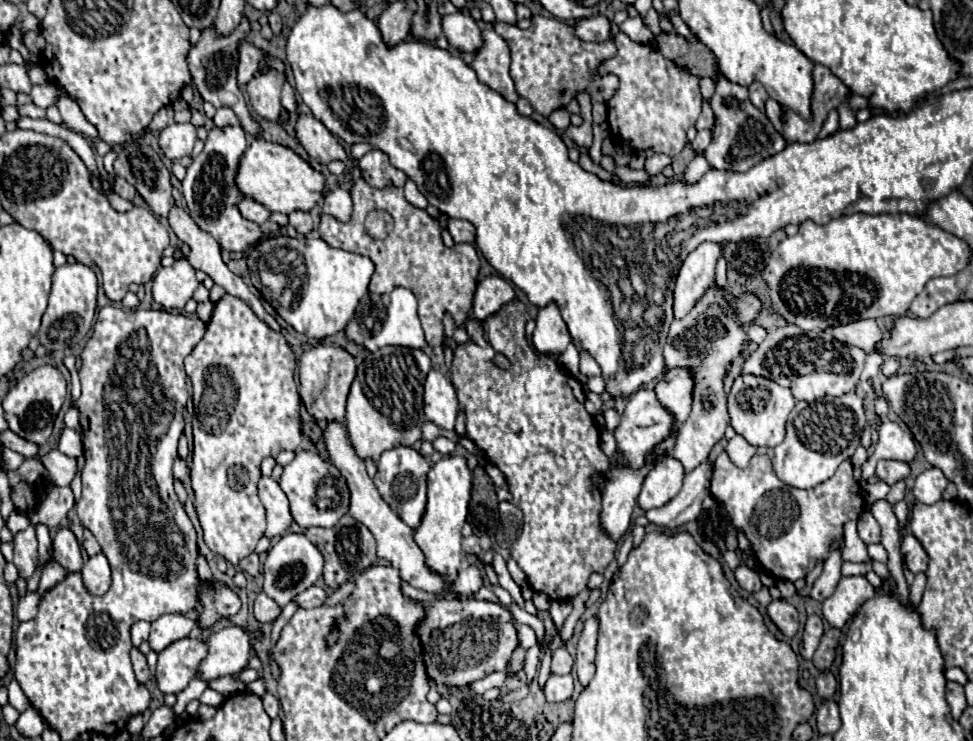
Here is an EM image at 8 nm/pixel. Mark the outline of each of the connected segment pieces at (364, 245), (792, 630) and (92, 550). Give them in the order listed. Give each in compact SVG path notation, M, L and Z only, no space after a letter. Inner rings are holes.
M358 178L350 190L354 210L348 222L340 222L334 216L322 214L318 234L330 246L356 252L362 256L370 256L376 272L372 274L370 292L386 294L398 286L404 286L414 292L418 298L418 316L422 320L422 328L426 334L426 342L430 346L442 346L444 338L444 314L452 314L456 328L466 328L472 342L484 346L484 330L480 320L468 320L472 312L472 298L478 284L480 274L480 258L472 244L454 244L452 248L444 246L440 236L440 224L426 210L412 206L404 198L404 190L396 186L388 188L372 188L364 178ZM372 210L386 210L394 218L394 230L384 240L374 240L364 230L364 218Z
M772 600L766 608L770 620L778 626L778 630L784 636L794 636L798 632L798 612L792 604L784 602L784 600Z
M84 530L84 540L82 540L82 546L88 553L88 556L96 556L100 552L100 544L96 542L94 534L90 530Z

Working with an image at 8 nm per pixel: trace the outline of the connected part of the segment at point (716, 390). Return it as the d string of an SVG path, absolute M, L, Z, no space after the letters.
M716 286L708 288L702 300L690 310L682 320L674 320L664 346L664 358L668 368L686 366L694 374L694 406L688 420L682 424L676 444L672 448L672 458L680 460L684 472L692 472L696 466L706 462L712 446L724 436L730 422L724 396L724 370L726 366L748 346L746 328L738 326L734 320L734 310L730 308L726 294Z

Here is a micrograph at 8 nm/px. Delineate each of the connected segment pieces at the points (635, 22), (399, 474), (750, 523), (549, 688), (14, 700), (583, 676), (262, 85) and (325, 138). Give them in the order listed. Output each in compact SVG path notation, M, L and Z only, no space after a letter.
M638 15L634 18L628 17L619 29L627 34L633 41L648 44L653 43L655 36L644 24L643 19Z
M408 446L392 448L384 452L378 460L378 472L374 476L374 484L380 496L386 500L386 504L392 508L392 512L396 512L398 518L410 528L416 528L416 524L420 524L420 516L424 516L428 470L430 470L430 464L422 458L422 454Z
M722 452L714 462L710 492L728 512L734 528L742 530L746 534L758 562L776 578L790 580L790 582L804 578L806 568L812 568L812 566L816 566L816 562L826 560L830 554L832 542L842 536L844 524L848 520L858 520L858 516L864 512L864 496L862 496L860 484L856 482L856 478L852 474L850 460L844 460L830 480L818 484L816 488L800 490L800 488L792 488L792 486L784 484L782 480L778 480L768 456L752 456L752 460L746 468L738 468L730 462L728 454Z
M550 674L550 678L546 680L546 686L544 686L544 694L550 702L564 702L572 696L572 676L566 674L566 676L556 676L556 674Z
M12 680L12 682L8 684L8 692L10 692L10 704L12 704L18 712L24 712L24 710L30 708L30 702L28 702L28 698L24 696L24 692L22 692L22 688L18 686L16 680Z
M596 616L588 618L584 622L584 630L578 642L578 654L576 654L576 672L582 686L588 686L594 678L594 658L596 658L596 642L598 642L598 620Z
M270 70L268 74L256 76L248 86L246 92L250 96L252 108L266 120L276 122L280 116L280 88L284 82L284 74L278 70Z
M298 114L296 134L298 134L300 144L304 146L304 150L308 152L308 156L312 160L316 160L320 164L328 164L332 160L346 162L348 154L340 146L338 138L332 136L332 132L328 132L328 128L314 116Z

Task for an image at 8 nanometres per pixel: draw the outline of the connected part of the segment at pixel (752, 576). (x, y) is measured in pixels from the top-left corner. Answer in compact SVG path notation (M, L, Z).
M740 564L734 570L734 576L736 576L736 582L740 584L740 588L744 588L748 592L756 592L756 590L762 588L762 582L760 582L758 574L754 570L750 570L746 564Z

